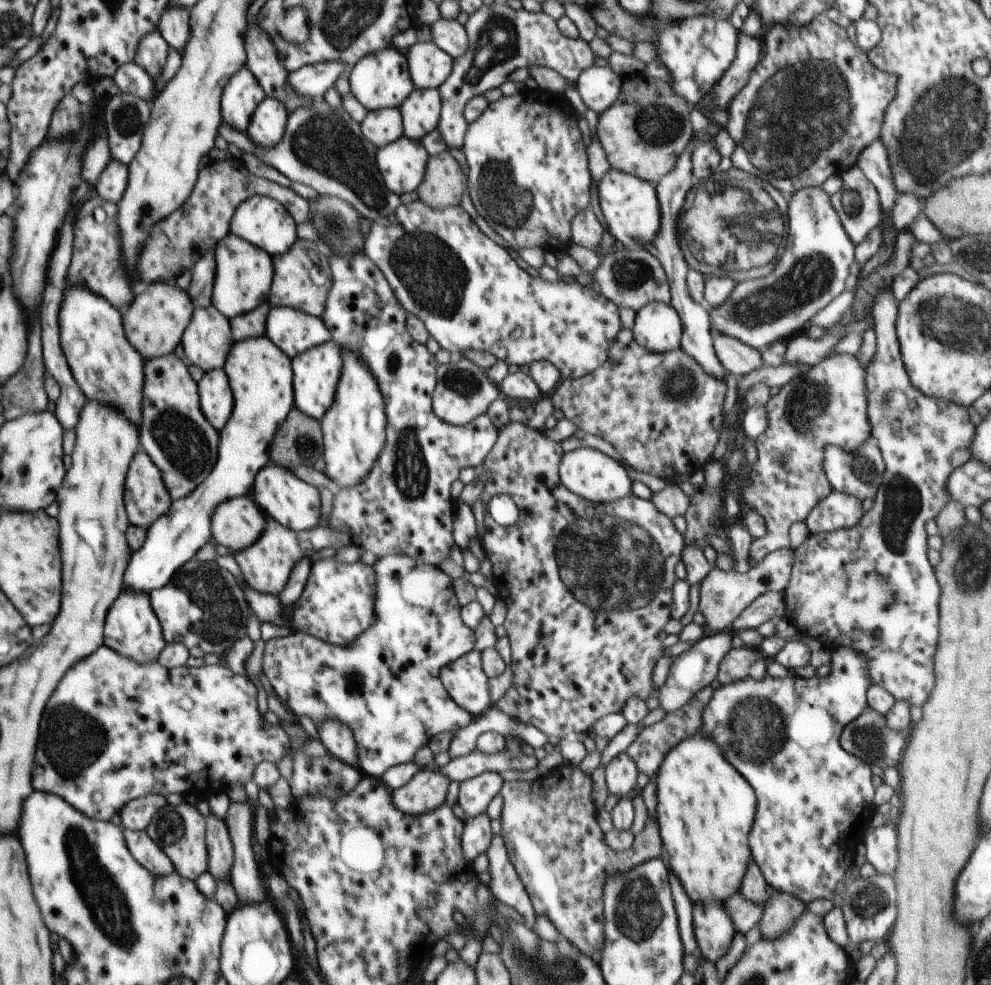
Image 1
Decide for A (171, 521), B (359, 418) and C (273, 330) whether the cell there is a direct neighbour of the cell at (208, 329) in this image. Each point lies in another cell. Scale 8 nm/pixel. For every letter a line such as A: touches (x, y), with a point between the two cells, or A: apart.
A: touches (227, 355)
B: apart
C: apart

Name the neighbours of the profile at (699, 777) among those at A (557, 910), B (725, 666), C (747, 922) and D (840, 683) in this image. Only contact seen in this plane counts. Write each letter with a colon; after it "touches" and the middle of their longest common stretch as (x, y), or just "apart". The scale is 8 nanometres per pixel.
A: touches (659, 832)
B: apart
C: touches (730, 896)
D: touches (744, 778)

